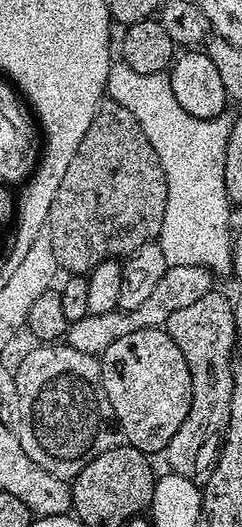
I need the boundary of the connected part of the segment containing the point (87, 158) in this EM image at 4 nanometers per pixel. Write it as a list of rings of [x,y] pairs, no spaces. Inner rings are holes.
[[[110,100],[104,101],[93,116],[93,124],[89,124],[89,132],[85,132],[85,140],[77,144],[77,153],[49,208],[45,232],[51,241],[56,267],[60,271],[67,270],[63,272],[68,275],[83,276],[107,259],[125,260],[137,252],[141,244],[158,239],[165,220],[166,203],[165,172],[153,144],[149,144],[145,132],[141,132],[141,124],[137,124],[129,108],[121,108],[121,104]]]

